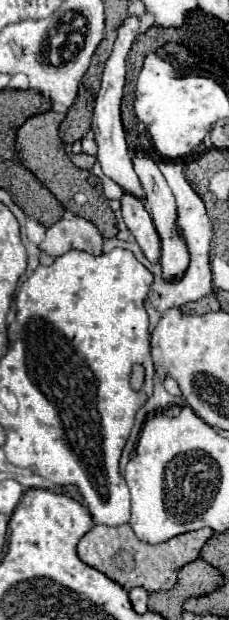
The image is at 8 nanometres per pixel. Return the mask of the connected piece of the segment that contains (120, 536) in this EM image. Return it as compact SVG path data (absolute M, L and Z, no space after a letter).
M96 524L78 542L78 556L80 556L82 562L104 572L108 578L118 582L128 592L136 586L142 586L148 592L160 592L160 590L170 590L176 584L178 570L200 556L200 550L208 542L210 536L212 536L212 530L202 528L202 530L194 530L194 532L174 536L168 542L152 546L152 544L140 542L128 524L120 524L120 526Z

